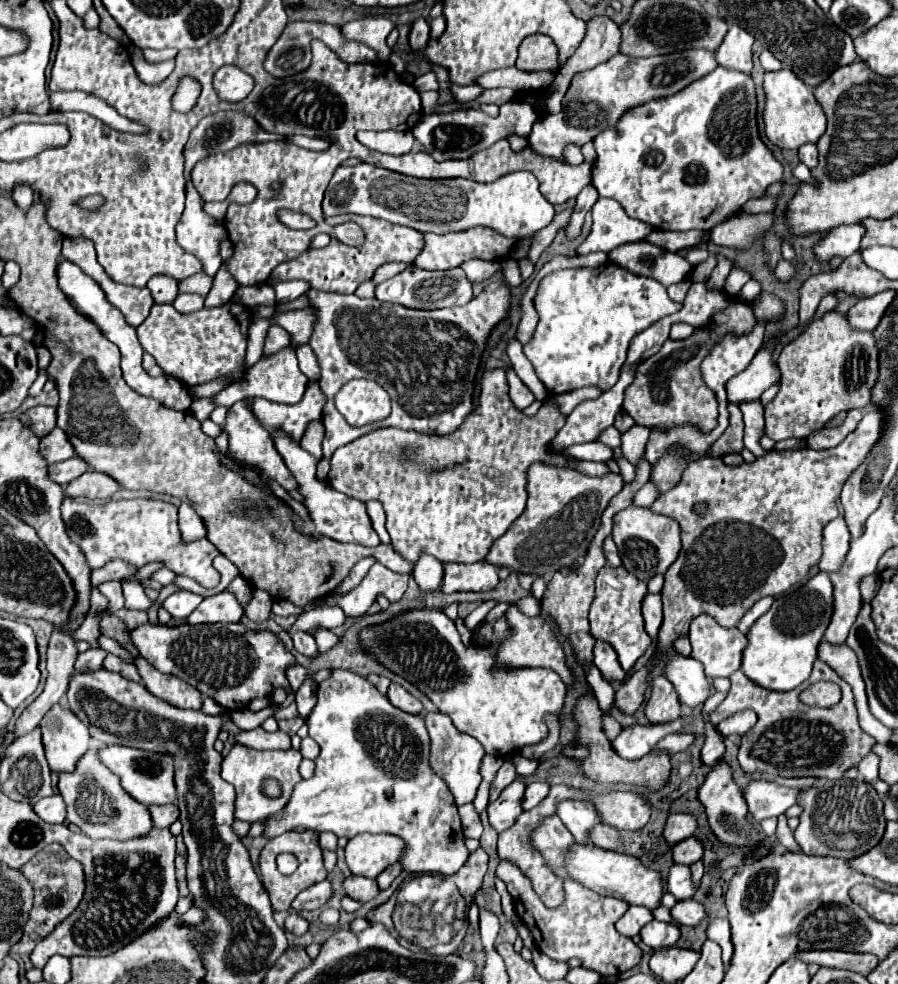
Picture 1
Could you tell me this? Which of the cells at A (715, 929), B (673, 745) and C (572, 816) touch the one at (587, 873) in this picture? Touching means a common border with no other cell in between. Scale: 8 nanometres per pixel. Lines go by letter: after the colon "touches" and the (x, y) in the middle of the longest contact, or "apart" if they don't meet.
A: apart
B: apart
C: touches (584, 844)

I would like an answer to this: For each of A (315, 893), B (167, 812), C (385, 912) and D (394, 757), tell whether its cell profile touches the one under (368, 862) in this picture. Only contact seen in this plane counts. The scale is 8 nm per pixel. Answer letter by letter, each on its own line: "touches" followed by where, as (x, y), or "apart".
A: apart
B: apart
C: apart
D: touches (389, 833)

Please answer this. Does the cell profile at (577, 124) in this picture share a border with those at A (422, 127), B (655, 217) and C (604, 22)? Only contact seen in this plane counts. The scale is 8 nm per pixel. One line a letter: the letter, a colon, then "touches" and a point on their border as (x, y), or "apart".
A: touches (531, 128)
B: touches (653, 100)
C: touches (573, 78)

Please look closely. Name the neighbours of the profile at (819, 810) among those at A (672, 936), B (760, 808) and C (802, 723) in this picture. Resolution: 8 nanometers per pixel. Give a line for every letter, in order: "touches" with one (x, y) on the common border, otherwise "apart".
A: apart
B: touches (798, 796)
C: touches (831, 780)

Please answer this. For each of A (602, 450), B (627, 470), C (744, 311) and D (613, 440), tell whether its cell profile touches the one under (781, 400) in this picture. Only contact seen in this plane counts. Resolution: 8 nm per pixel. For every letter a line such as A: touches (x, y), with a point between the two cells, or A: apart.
A: apart
B: apart
C: apart
D: apart

